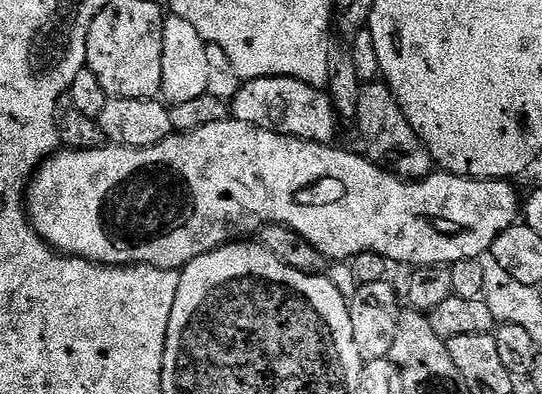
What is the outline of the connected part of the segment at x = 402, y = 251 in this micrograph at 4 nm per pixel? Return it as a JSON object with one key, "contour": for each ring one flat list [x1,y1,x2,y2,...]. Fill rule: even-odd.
{"contour":[[234,119,223,122,209,123,191,132,176,132,166,137,148,149,128,149,125,145,108,144,102,149,69,149,56,151,46,158,35,170,25,190,25,208,31,219,31,226,39,232,42,241,46,241,52,249,66,253,68,257,83,257,86,261,93,261,97,265,148,265,158,269,182,270,184,265,197,259,197,255,205,255,222,245,229,245,232,241,244,235,258,234,264,225,288,225,297,231,317,251,332,262,350,262,352,257,362,253,376,253,388,257,393,263,399,261,403,265,418,267,420,265,456,265,461,259,478,259,491,250,497,235,509,226,516,224,521,217,521,193,514,189,512,182,507,179,480,179,478,177,458,177,455,173,446,171,432,172,430,177,422,179,404,179,388,173,379,165,367,160,366,156,358,152,346,153,343,149,334,149,331,143,317,141,302,141,296,137,277,135,273,131,265,131,253,127,249,123,241,123]]}

